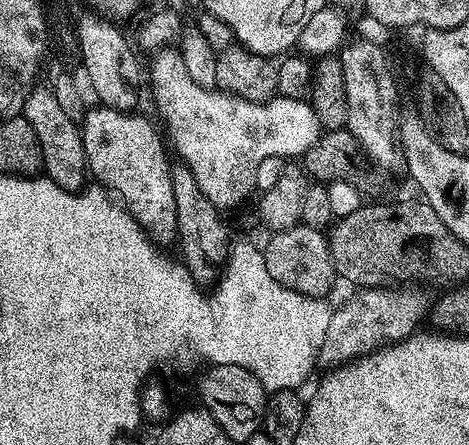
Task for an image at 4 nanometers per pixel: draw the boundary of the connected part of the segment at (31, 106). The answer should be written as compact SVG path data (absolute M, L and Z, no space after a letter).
M35 85L30 88L24 117L32 125L32 129L36 129L36 137L42 146L42 167L45 178L60 185L65 191L79 190L86 181L85 177L88 177L82 129L72 117L64 113L63 107L59 106L53 86Z

